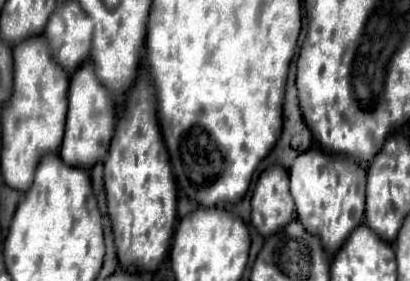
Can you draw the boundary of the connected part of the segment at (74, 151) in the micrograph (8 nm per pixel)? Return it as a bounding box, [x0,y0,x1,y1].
[60,59,114,169]

